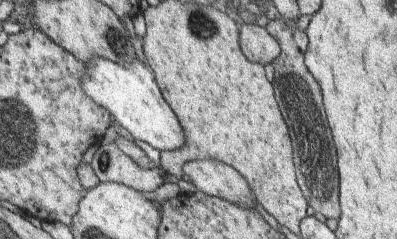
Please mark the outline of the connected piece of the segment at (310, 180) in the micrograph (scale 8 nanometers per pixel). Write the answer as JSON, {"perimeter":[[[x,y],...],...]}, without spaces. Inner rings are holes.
{"perimeter":[[[285,18],[284,20],[270,20],[265,27],[281,47],[281,54],[272,64],[275,70],[273,86],[282,115],[289,126],[289,134],[293,138],[294,165],[298,185],[311,206],[313,214],[319,212],[329,220],[331,218],[338,220],[341,216],[341,207],[337,150],[335,150],[335,144],[327,126],[327,116],[323,110],[319,84],[304,63],[304,54],[308,49],[307,33],[297,28],[295,22],[287,21]],[[291,96],[299,100],[291,100]]]}

